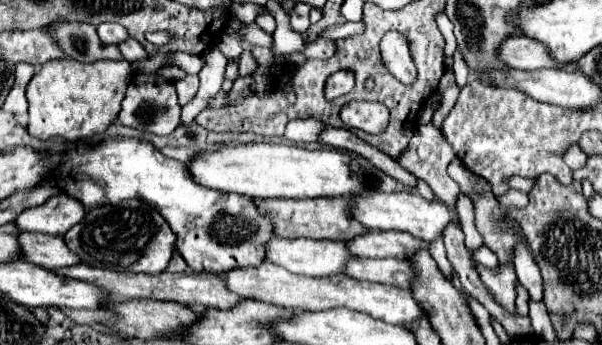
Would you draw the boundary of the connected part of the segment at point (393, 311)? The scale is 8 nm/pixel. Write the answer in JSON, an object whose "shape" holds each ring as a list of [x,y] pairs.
{"shape":[[[261,263],[259,267],[237,267],[225,275],[221,275],[225,281],[225,287],[243,297],[253,301],[263,301],[271,305],[279,305],[285,309],[335,309],[335,307],[347,307],[353,311],[367,313],[375,319],[387,321],[391,325],[411,325],[417,317],[425,315],[421,305],[413,299],[411,291],[397,289],[391,285],[371,283],[371,281],[357,281],[347,275],[329,275],[329,277],[307,277],[307,275],[295,275],[287,273],[285,269]]]}

